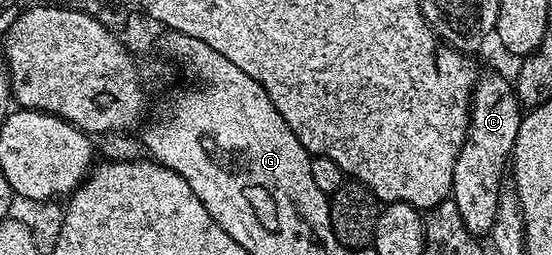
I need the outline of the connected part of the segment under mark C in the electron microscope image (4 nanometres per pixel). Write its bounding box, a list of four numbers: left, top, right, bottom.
[451,73,523,235]

